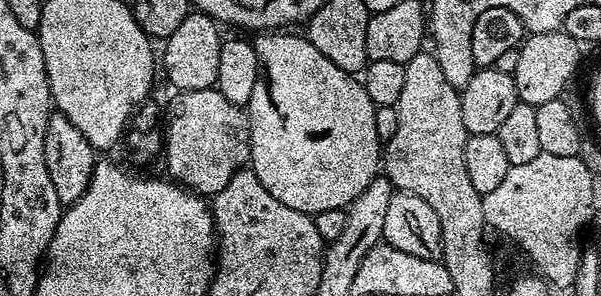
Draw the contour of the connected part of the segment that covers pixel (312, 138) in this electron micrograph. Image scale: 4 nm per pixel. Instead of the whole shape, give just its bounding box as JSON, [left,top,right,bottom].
[245,31,381,214]

